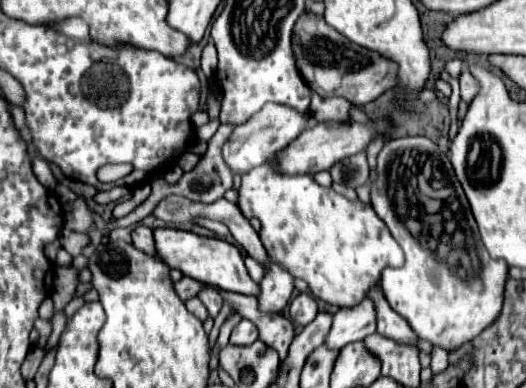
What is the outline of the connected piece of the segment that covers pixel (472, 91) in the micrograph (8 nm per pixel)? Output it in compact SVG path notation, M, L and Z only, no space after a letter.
M464 67L464 69L462 69L462 75L460 75L460 91L462 91L462 99L464 99L466 103L470 103L470 101L478 95L478 91L480 91L478 81L476 81L474 75L468 71L468 67Z

